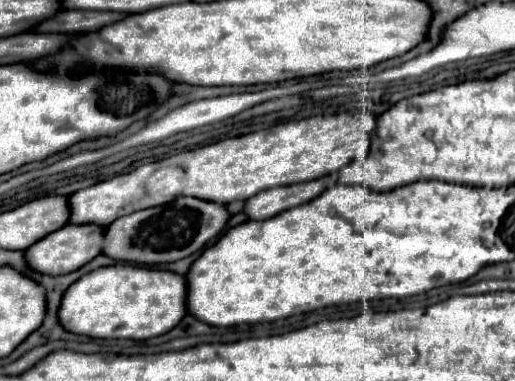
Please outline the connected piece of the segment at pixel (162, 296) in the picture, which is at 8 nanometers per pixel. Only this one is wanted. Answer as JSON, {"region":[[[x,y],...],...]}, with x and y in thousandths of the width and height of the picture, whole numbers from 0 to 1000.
{"region":[[[225,690],[151,732],[124,774],[117,848],[155,879],[198,890],[291,890],[338,864],[361,827],[361,727],[338,711]]]}

